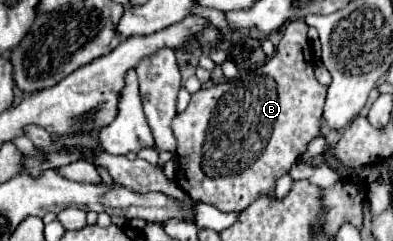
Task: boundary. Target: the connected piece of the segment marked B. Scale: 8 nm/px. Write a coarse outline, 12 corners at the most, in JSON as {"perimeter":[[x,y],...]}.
{"perimeter":[[305,21],[173,119],[175,181],[243,211],[321,133]]}

